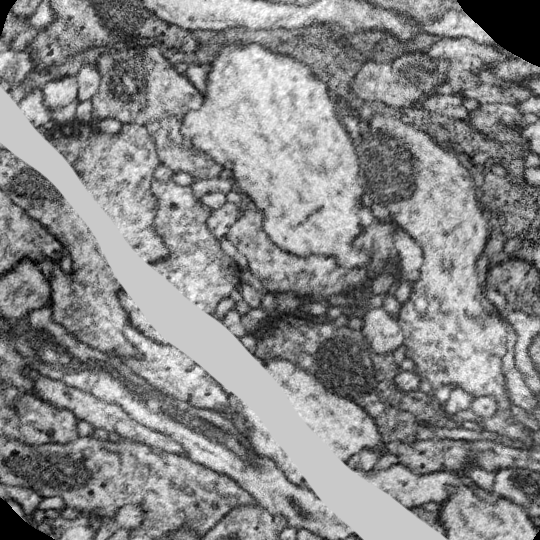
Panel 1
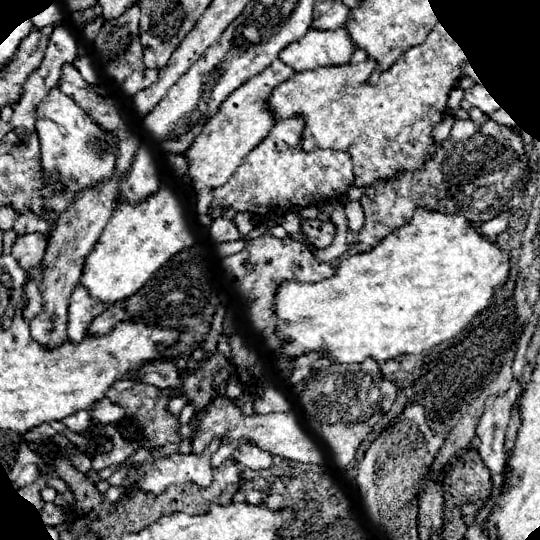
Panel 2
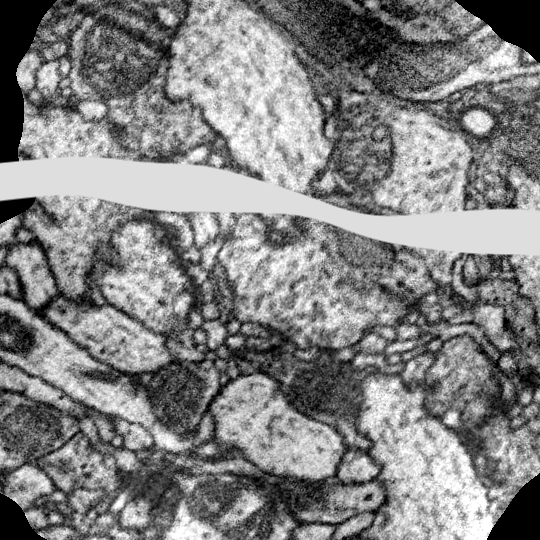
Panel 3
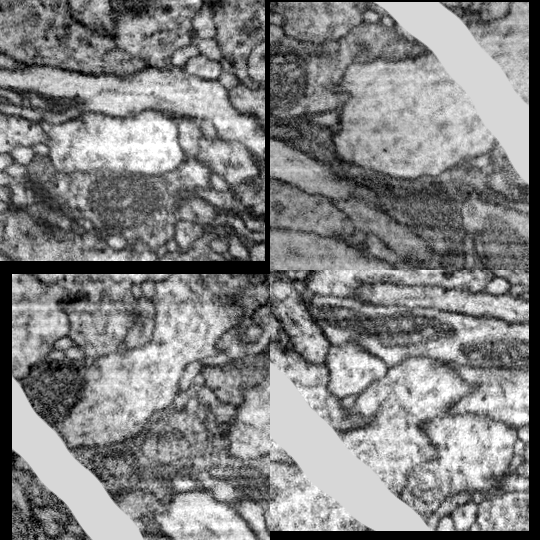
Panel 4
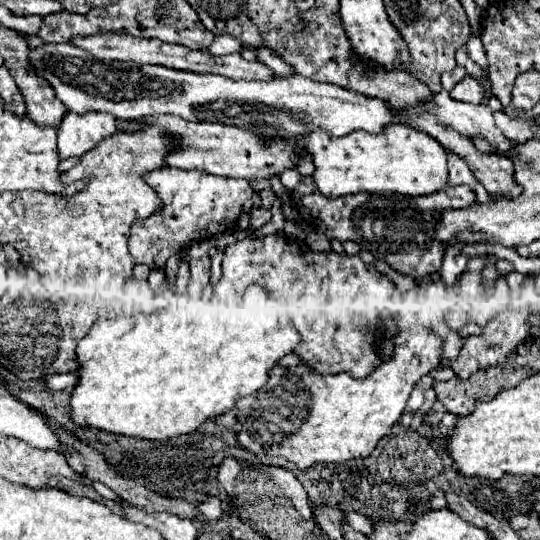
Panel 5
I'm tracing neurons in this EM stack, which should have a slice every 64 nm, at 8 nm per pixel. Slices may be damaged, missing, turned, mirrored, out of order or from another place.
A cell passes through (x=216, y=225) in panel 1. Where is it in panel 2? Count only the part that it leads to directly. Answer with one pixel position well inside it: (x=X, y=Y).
(x=323, y=233)

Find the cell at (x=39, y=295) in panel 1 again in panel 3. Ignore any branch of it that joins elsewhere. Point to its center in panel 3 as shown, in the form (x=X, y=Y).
(x=29, y=258)

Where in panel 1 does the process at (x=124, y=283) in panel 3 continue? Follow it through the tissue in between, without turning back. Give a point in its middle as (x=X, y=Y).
(x=197, y=273)

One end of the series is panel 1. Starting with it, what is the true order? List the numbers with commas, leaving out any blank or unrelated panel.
1, 4, 5, 2, 3

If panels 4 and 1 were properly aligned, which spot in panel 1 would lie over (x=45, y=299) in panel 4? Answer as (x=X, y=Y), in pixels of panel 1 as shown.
(x=319, y=235)

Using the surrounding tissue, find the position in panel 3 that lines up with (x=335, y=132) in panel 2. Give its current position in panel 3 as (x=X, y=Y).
(x=107, y=247)

